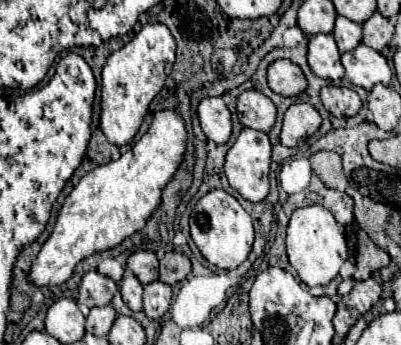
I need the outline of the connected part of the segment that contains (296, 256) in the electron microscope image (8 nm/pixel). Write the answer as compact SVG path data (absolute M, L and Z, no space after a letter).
M307 205L293 211L287 225L287 255L299 279L309 287L327 285L347 261L347 241L343 225L339 225L329 209L323 205Z

